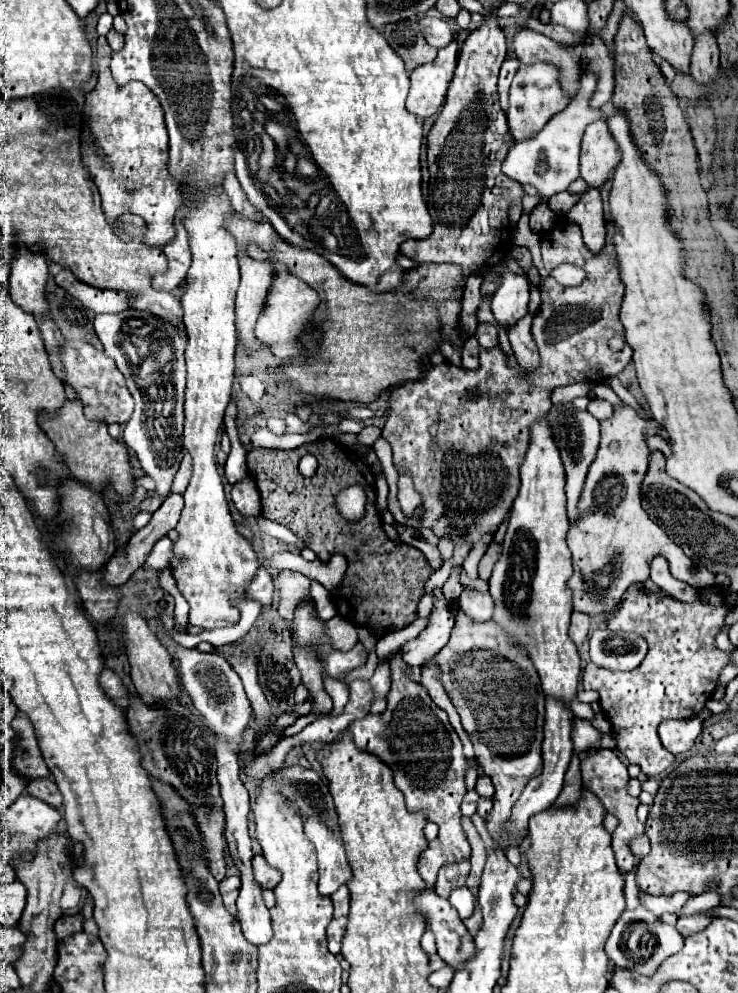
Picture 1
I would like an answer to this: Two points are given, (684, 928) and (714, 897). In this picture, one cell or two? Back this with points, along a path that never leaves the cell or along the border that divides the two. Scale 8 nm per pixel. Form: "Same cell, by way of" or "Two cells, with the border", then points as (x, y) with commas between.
Two cells, with the border (681, 915), (709, 911)

